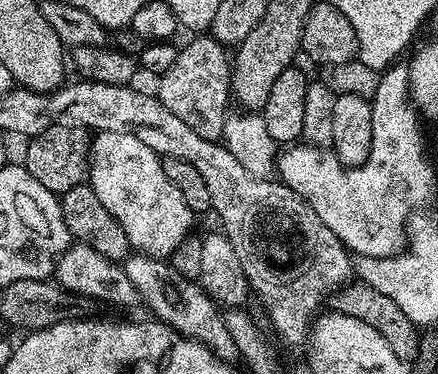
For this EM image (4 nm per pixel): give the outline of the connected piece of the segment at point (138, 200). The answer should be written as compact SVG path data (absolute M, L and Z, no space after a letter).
M98 132L90 139L89 185L97 194L97 199L108 209L109 215L124 229L125 236L136 251L166 259L192 231L191 209L187 207L185 200L181 200L181 192L177 192L176 186L169 181L169 176L165 176L163 158L155 154L149 144L141 144L137 136L121 132Z

